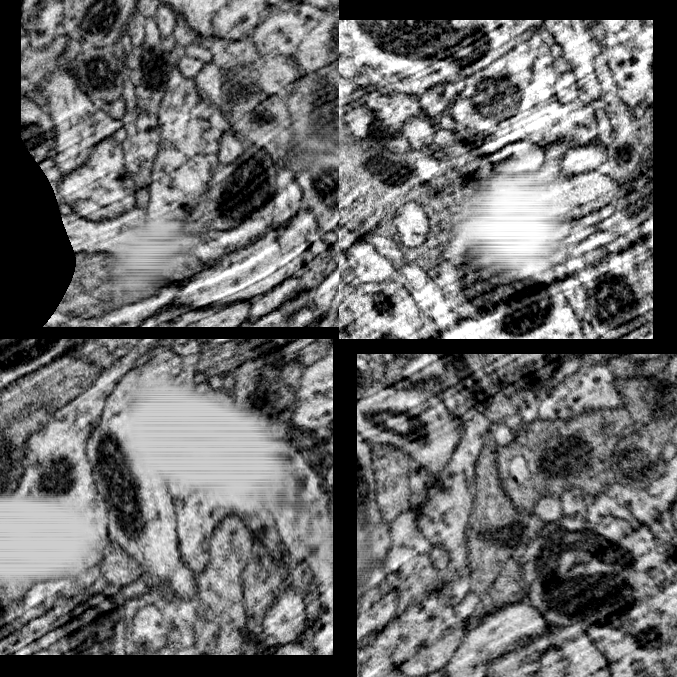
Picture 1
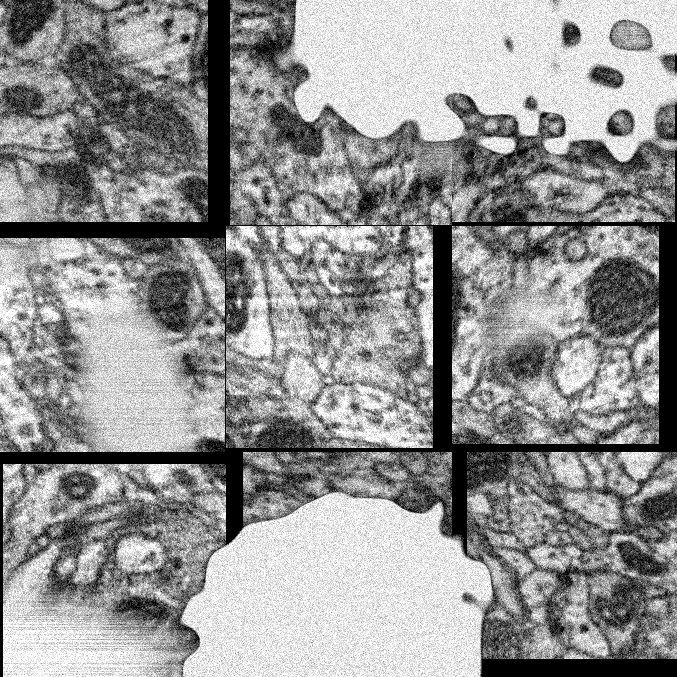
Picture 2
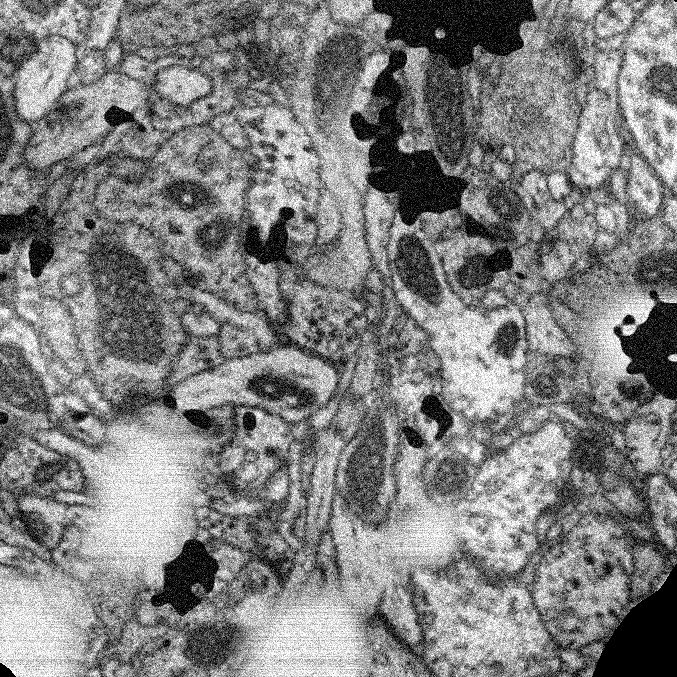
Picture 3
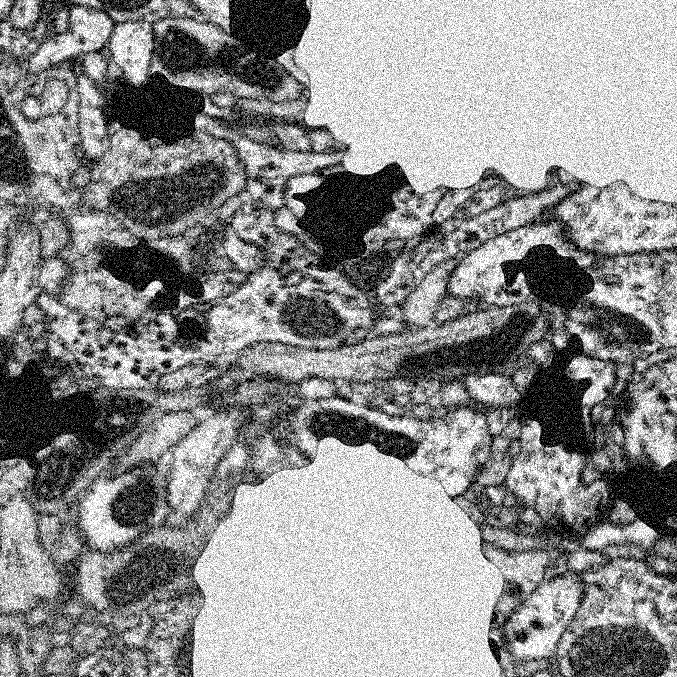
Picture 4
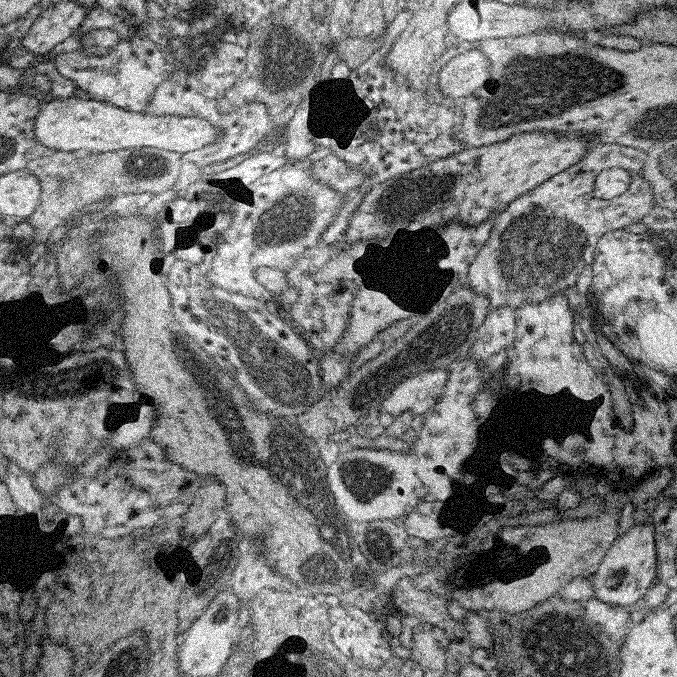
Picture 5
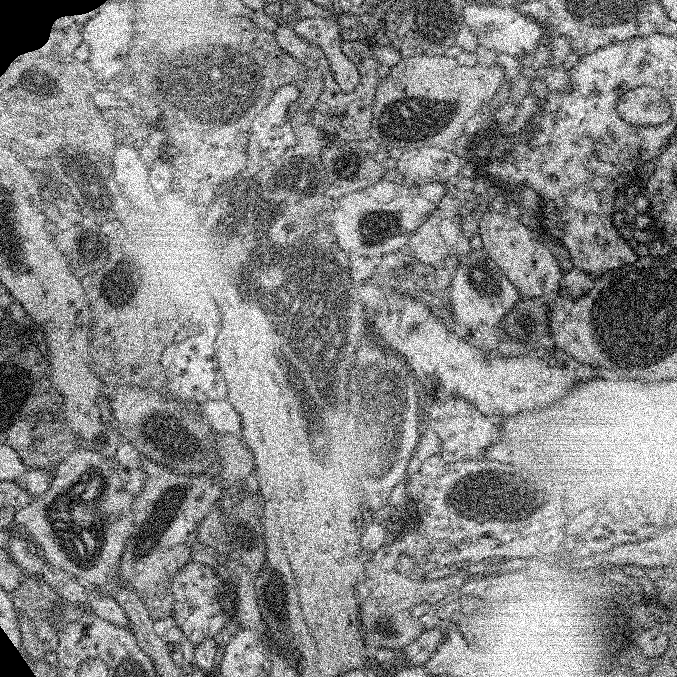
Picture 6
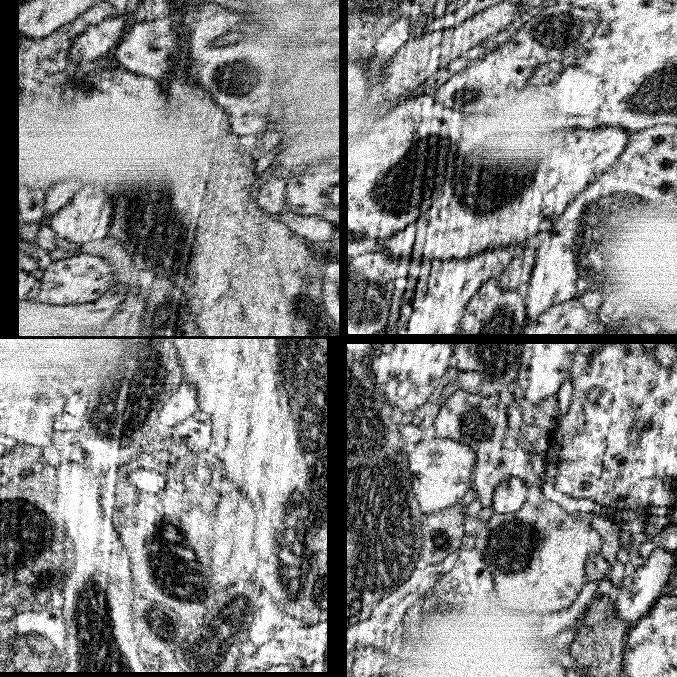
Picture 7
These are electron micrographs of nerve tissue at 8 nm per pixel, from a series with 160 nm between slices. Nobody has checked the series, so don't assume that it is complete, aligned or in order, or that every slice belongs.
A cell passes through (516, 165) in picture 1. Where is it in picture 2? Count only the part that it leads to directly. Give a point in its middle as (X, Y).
(52, 133)

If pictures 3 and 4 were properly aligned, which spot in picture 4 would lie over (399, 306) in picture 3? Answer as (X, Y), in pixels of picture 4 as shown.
(348, 397)

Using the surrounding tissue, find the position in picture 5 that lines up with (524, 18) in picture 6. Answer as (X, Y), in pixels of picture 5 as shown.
(642, 582)

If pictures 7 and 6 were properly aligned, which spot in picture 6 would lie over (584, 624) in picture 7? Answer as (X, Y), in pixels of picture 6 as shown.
(417, 29)

